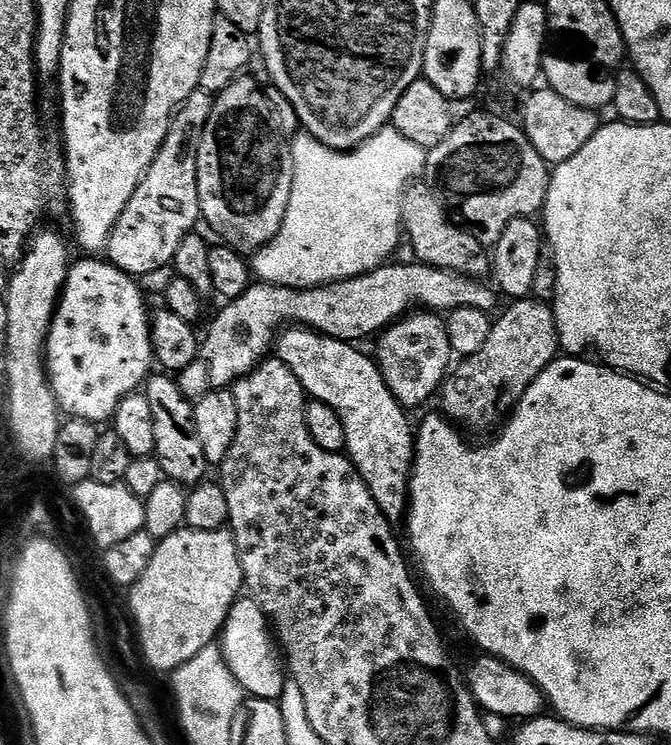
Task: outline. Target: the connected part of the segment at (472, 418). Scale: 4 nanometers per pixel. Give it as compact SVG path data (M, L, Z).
M525 298L512 300L509 305L504 313L501 311L495 317L486 346L482 346L478 354L467 357L466 362L461 363L464 365L460 369L457 367L442 385L443 415L457 425L463 426L469 433L488 432L491 428L499 429L512 415L516 405L520 403L520 399L534 382L534 378L538 378L538 374L542 374L542 370L546 370L546 366L550 366L561 351L556 314L551 303L535 298Z

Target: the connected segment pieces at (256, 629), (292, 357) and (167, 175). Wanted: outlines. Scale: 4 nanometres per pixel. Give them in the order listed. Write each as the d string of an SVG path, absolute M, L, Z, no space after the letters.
M251 598L236 601L224 624L222 647L232 673L249 697L279 701L286 687L286 664L273 625L268 615L260 609L259 602Z
M288 326L279 333L274 345L275 355L302 382L305 393L312 400L321 400L338 413L346 430L348 447L346 455L358 474L368 483L374 502L384 511L387 520L403 521L410 503L410 481L416 459L416 438L414 428L408 425L409 413L396 400L396 395L380 373L379 363L371 355L359 352L355 343L346 340L335 340L332 336L322 336L303 326Z
M197 90L190 94L188 101L180 107L172 121L172 129L168 132L168 137L164 139L164 145L160 148L160 153L156 155L156 160L144 176L144 181L134 190L134 198L122 210L122 218L118 220L112 237L108 240L106 249L107 259L115 268L120 268L128 275L137 278L148 276L151 272L156 272L159 268L164 268L173 263L178 254L178 246L182 246L182 238L186 238L188 233L193 231L201 223L200 199L198 198L198 150L200 149L200 139L208 125L208 119L212 113L214 103L213 93Z

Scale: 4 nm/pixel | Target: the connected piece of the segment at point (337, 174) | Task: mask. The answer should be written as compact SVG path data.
M385 126L351 152L327 148L309 134L297 135L291 145L294 186L290 206L275 238L251 257L255 279L283 288L321 288L323 284L337 284L340 280L349 280L383 268L395 257L392 255L400 240L402 244L403 199L413 181L425 175L428 162L426 149L410 142L410 138L391 126Z

